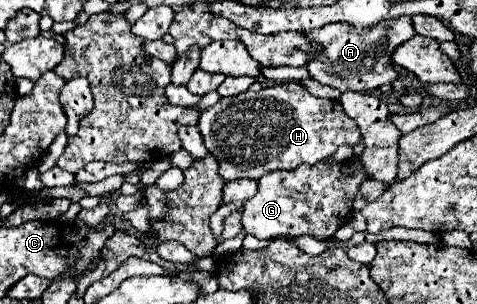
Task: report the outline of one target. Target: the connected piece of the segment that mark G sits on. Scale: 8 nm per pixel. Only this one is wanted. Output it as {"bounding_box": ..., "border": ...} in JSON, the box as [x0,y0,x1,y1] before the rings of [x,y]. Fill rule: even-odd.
{"bounding_box":[241,161,365,239],"border":[[[321,161],[313,167],[301,165],[293,171],[273,171],[259,179],[257,195],[245,201],[241,219],[243,229],[257,239],[295,239],[301,235],[327,239],[337,231],[337,227],[347,223],[353,209],[353,199],[363,179],[365,171],[357,169],[353,161],[343,161],[339,165]]]}

